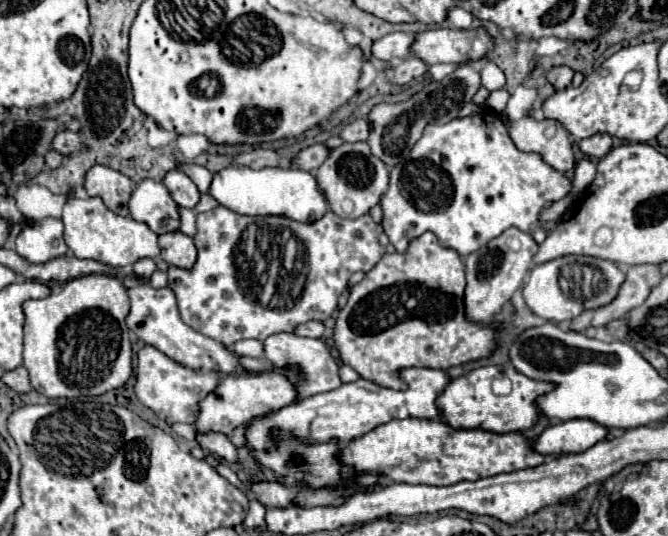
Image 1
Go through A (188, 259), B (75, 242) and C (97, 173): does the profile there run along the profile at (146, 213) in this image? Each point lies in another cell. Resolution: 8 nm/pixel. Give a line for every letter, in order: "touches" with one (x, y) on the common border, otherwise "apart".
A: touches (169, 233)
B: touches (144, 224)
C: touches (128, 201)

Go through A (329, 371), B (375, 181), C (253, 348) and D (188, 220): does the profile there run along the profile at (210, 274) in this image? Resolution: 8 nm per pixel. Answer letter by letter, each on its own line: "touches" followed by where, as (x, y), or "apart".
A: touches (276, 333)
B: touches (347, 217)
C: touches (248, 338)
D: touches (195, 226)

